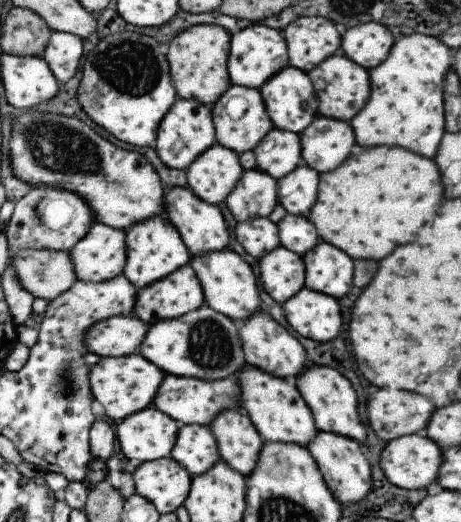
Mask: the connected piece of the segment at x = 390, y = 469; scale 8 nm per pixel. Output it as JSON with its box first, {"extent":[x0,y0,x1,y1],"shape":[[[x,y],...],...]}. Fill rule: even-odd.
{"extent":[378,433,442,490],"shape":[[[417,433],[386,442],[379,454],[378,465],[391,485],[404,490],[418,490],[436,482],[441,458],[442,449],[423,433]]]}

